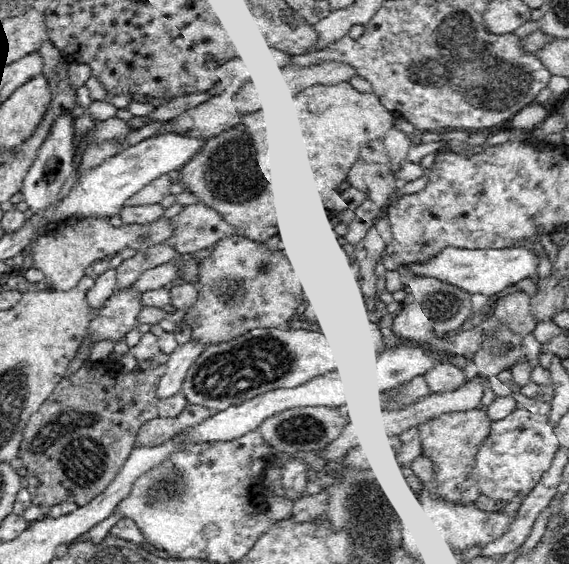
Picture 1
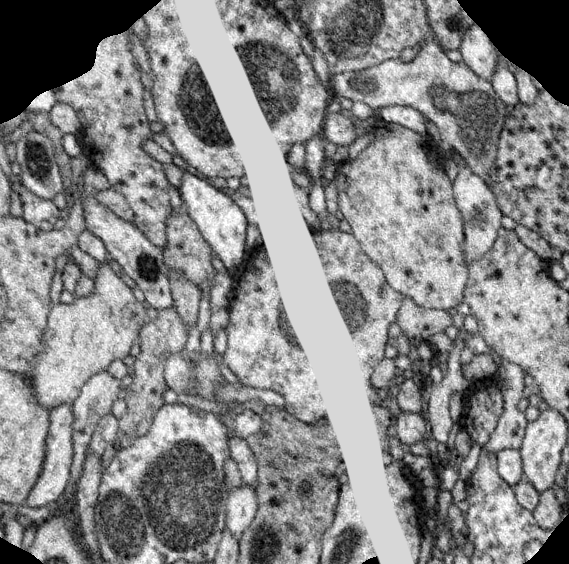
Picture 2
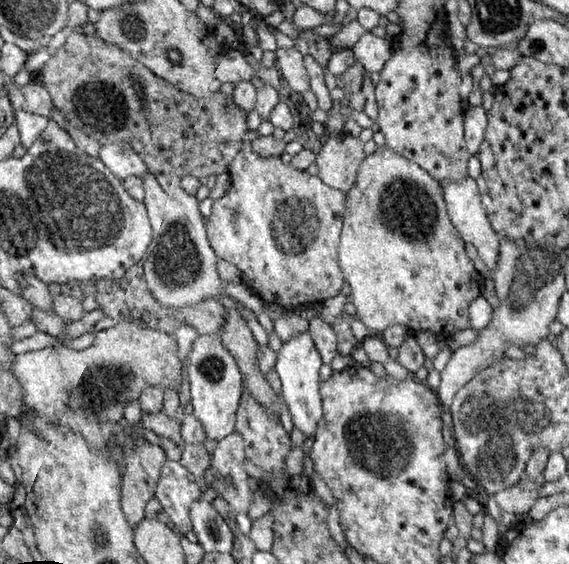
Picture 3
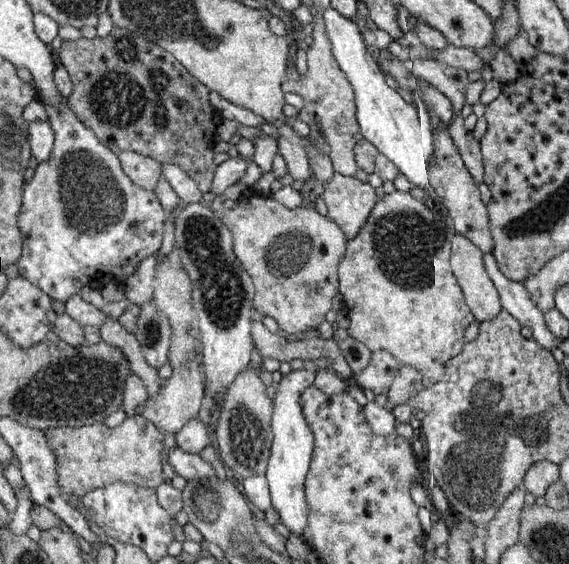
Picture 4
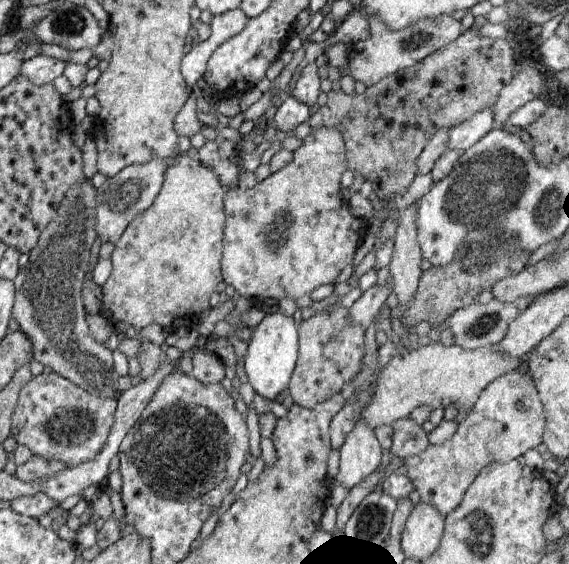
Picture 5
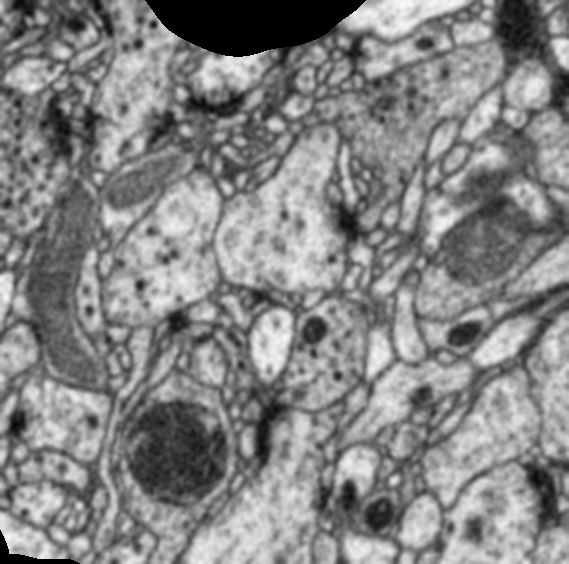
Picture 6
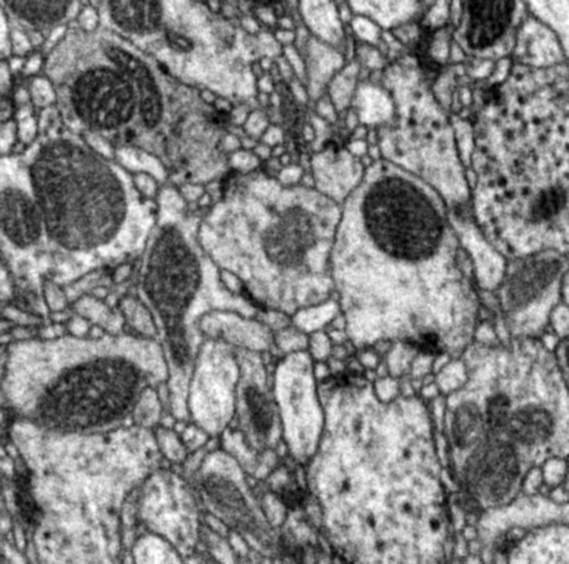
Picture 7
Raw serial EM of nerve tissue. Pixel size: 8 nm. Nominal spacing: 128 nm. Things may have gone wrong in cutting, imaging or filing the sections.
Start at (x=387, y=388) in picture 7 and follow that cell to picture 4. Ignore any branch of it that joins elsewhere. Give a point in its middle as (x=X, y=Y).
(x=410, y=382)

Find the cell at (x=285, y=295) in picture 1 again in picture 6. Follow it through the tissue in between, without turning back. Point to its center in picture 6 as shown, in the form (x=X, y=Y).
(x=284, y=236)

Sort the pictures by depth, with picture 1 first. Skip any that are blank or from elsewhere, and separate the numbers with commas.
1, 4, 7, 3, 2, 5, 6

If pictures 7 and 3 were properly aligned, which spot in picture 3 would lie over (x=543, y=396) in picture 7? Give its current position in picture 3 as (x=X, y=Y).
(x=548, y=387)

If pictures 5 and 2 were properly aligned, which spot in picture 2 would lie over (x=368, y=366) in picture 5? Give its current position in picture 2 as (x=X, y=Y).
(x=151, y=284)

